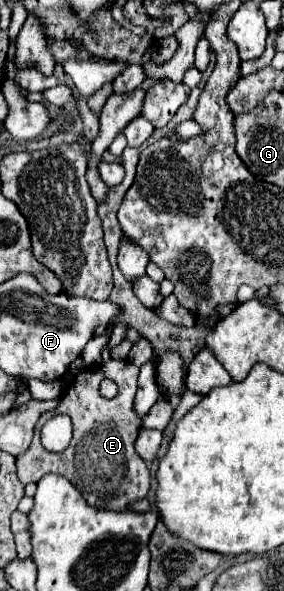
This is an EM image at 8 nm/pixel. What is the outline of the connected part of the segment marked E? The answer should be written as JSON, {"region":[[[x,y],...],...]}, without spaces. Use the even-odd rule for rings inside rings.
{"region":[[[110,359],[102,365],[82,369],[74,377],[70,387],[66,387],[66,391],[58,401],[58,407],[54,409],[54,413],[66,413],[72,419],[74,437],[68,449],[60,453],[50,453],[42,447],[40,427],[44,425],[44,419],[50,419],[50,413],[40,415],[34,427],[34,439],[30,447],[16,457],[18,479],[24,485],[38,483],[46,473],[62,475],[70,483],[74,479],[74,485],[82,493],[82,497],[92,507],[98,507],[98,509],[122,511],[122,509],[128,509],[132,501],[144,499],[150,489],[150,469],[134,449],[138,429],[142,427],[142,419],[134,415],[136,391],[138,391],[138,367],[134,367],[134,363],[130,363],[128,359],[120,359],[120,361]],[[102,379],[112,379],[118,383],[120,391],[114,399],[104,399],[100,395]],[[100,495],[104,495],[104,501],[100,501]]]}

